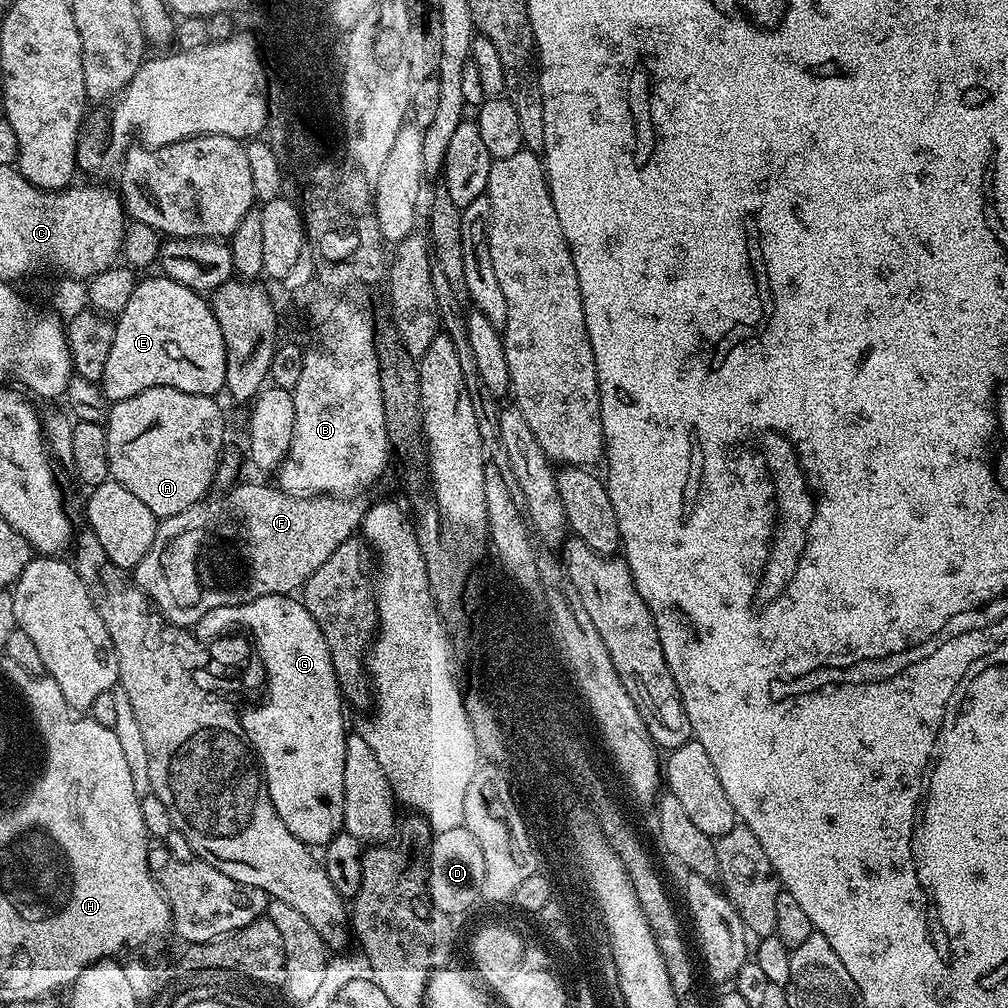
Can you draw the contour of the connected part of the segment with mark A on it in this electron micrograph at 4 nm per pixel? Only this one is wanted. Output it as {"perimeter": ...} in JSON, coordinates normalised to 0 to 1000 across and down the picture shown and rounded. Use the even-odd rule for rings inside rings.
{"perimeter":[[[153,383],[149,387],[141,387],[141,391],[133,391],[133,395],[121,395],[114,398],[106,406],[105,420],[103,421],[105,454],[109,458],[108,473],[117,477],[121,482],[125,482],[125,486],[129,486],[129,490],[135,491],[157,514],[181,510],[181,506],[199,499],[203,495],[201,492],[209,486],[210,480],[215,479],[214,465],[218,463],[220,449],[224,444],[222,441],[222,409],[213,401],[214,399],[211,394],[200,391],[185,391],[181,387],[173,387],[169,383]]]}

